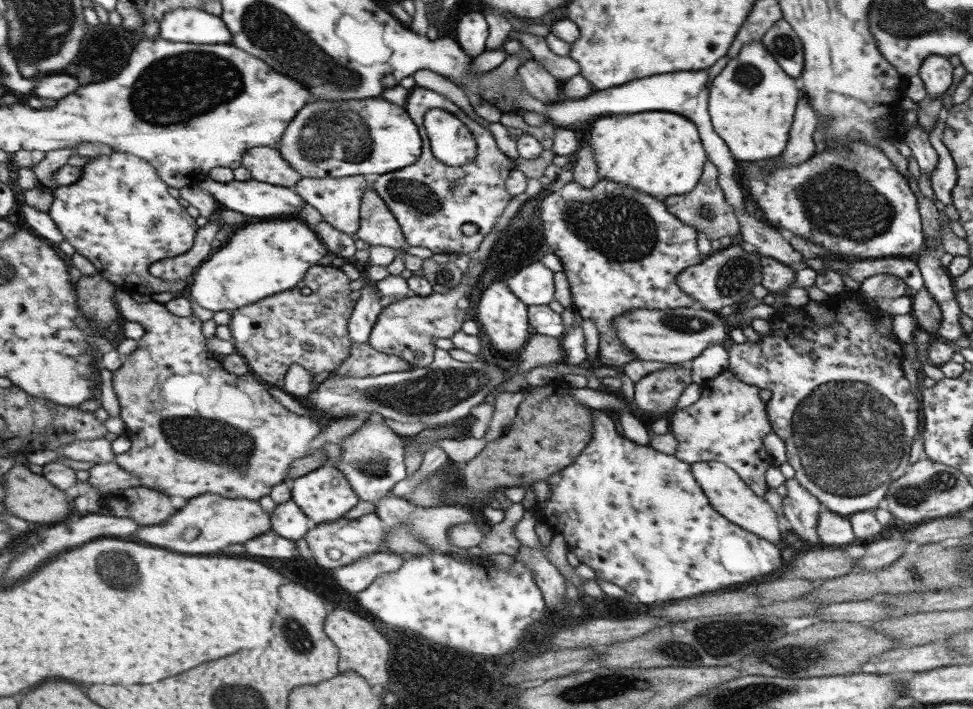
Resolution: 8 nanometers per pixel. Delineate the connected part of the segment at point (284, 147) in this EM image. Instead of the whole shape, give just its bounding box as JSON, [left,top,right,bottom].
[277,96,420,179]

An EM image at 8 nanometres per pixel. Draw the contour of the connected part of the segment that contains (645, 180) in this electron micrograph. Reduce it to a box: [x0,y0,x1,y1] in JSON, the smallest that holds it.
[589,111,707,202]

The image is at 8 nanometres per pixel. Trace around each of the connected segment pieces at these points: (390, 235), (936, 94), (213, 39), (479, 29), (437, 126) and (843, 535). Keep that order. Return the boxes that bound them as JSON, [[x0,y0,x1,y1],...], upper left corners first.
[[357,187,406,250],[916,54,951,98],[158,9,231,45],[455,11,488,59],[423,108,476,166],[816,508,857,548]]

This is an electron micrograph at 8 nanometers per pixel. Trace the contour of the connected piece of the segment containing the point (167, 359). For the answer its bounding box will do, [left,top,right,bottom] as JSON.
[112,290,319,501]

